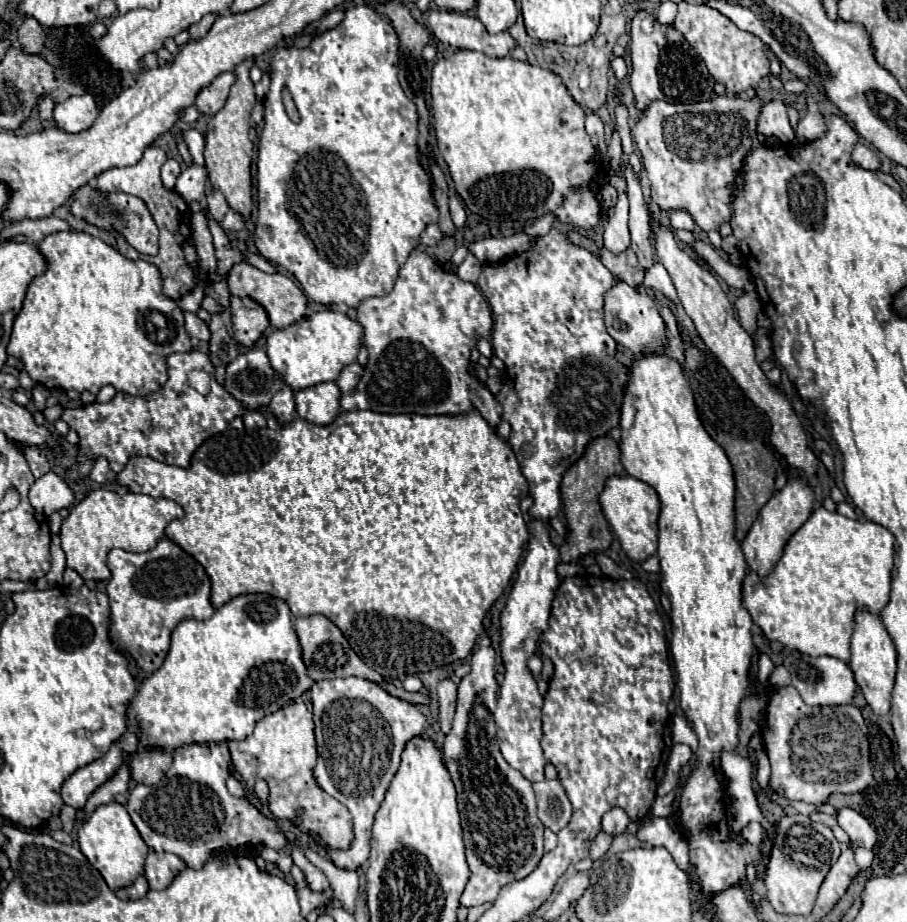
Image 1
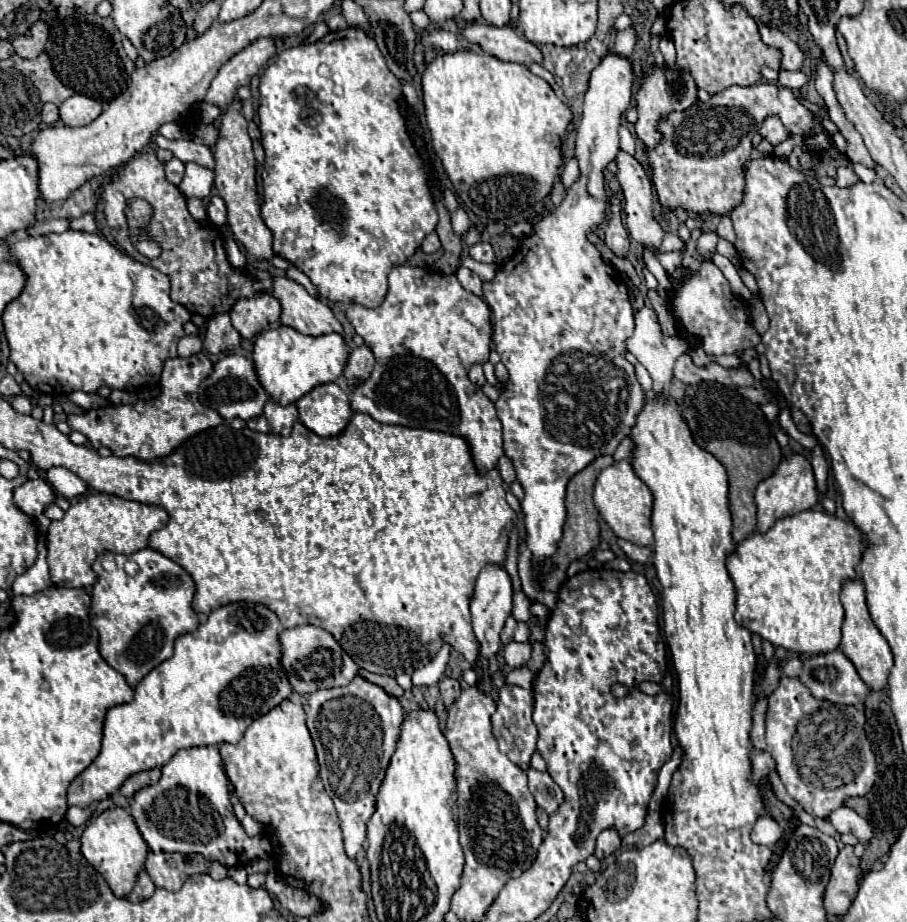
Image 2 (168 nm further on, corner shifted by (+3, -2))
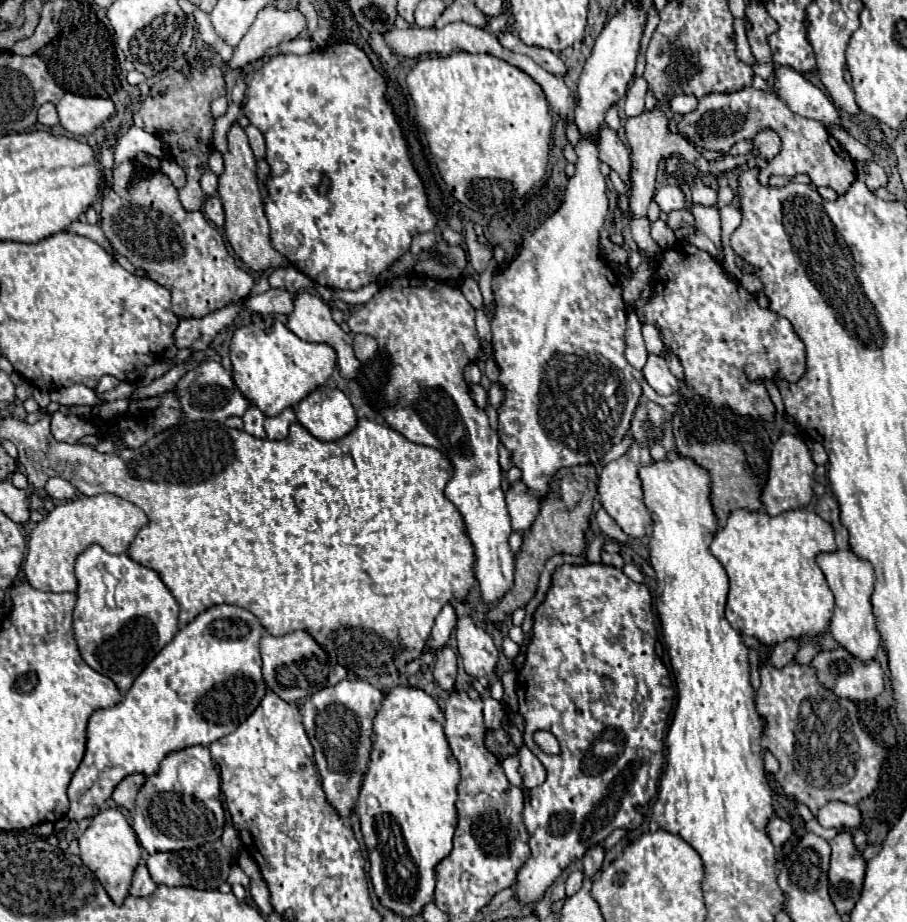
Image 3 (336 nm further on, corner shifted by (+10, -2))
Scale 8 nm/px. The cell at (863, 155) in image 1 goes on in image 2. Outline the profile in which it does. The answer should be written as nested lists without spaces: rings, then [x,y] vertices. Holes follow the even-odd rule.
[[[849,167],[837,169],[837,185],[839,187],[851,187],[857,183],[857,175]]]

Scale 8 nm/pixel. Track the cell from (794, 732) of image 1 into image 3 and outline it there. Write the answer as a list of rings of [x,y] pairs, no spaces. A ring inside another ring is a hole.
[[[794,661],[782,669],[764,665],[760,669],[760,677],[762,685],[756,693],[756,709],[758,715],[764,719],[760,745],[768,749],[780,763],[776,781],[782,785],[784,793],[806,805],[812,815],[816,815],[820,807],[830,801],[856,805],[860,799],[868,797],[876,789],[884,749],[878,747],[862,729],[856,705],[848,699],[838,699],[836,695],[832,695],[832,691],[820,687],[820,683],[816,683],[816,675],[812,675],[812,669],[808,665],[796,665]]]

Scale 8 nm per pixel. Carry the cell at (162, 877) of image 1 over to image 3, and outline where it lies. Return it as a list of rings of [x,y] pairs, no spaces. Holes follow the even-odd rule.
[[[234,825],[224,827],[224,835],[220,841],[198,847],[194,851],[168,851],[168,853],[154,853],[148,857],[146,867],[156,885],[166,885],[166,887],[178,887],[178,885],[188,885],[196,889],[218,889],[220,883],[226,881],[230,867],[234,863],[234,855],[242,849],[242,841],[238,837],[238,831]]]

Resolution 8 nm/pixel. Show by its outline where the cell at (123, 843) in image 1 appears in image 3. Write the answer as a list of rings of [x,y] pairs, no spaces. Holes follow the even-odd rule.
[[[118,809],[100,811],[98,815],[92,817],[90,827],[84,833],[80,833],[78,845],[80,845],[80,859],[90,867],[90,871],[104,885],[110,899],[116,905],[120,905],[128,895],[134,869],[140,861],[140,845],[136,841],[132,827],[128,825],[126,817]]]

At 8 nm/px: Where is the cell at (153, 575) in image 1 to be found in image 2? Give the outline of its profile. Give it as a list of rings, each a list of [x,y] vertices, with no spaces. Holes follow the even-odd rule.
[[[149,547],[133,555],[103,551],[97,555],[93,571],[97,581],[91,591],[89,619],[99,633],[99,653],[135,687],[151,669],[173,655],[173,643],[179,635],[197,629],[199,619],[191,607],[195,583],[181,565]],[[129,559],[139,565],[137,575],[125,573],[123,565]]]

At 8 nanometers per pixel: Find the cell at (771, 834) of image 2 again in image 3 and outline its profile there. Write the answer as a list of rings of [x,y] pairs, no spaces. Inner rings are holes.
[[[772,817],[772,819],[768,821],[766,833],[768,833],[770,841],[774,843],[774,847],[782,847],[782,845],[788,841],[788,837],[792,835],[792,827],[790,827],[788,821],[784,821],[784,819],[780,819],[780,817]]]

